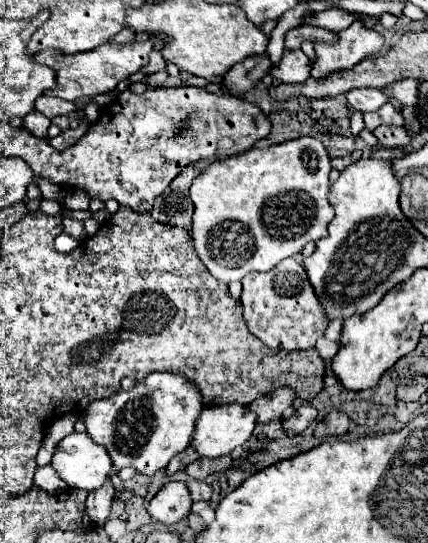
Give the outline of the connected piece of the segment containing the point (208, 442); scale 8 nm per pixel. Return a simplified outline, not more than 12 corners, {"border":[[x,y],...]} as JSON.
{"border":[[246,404],[208,406],[192,446],[218,458],[256,428]]}

